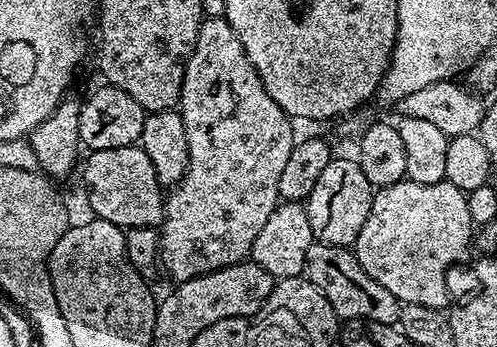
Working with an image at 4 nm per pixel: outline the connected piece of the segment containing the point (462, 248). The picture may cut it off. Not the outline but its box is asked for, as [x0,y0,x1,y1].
[352,180,472,310]

